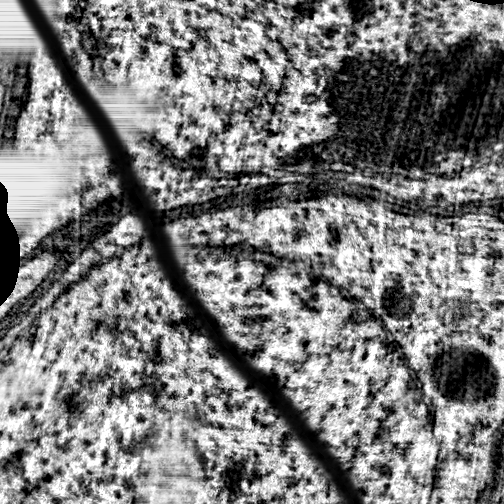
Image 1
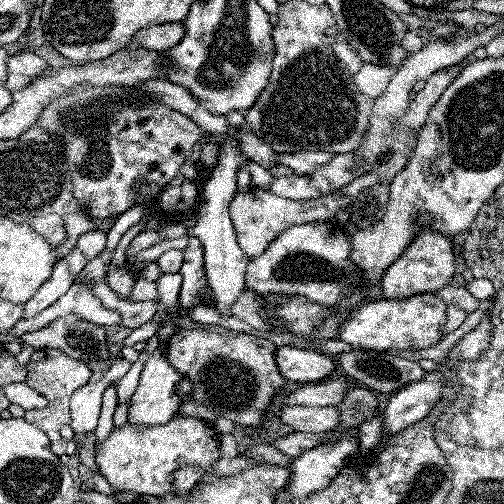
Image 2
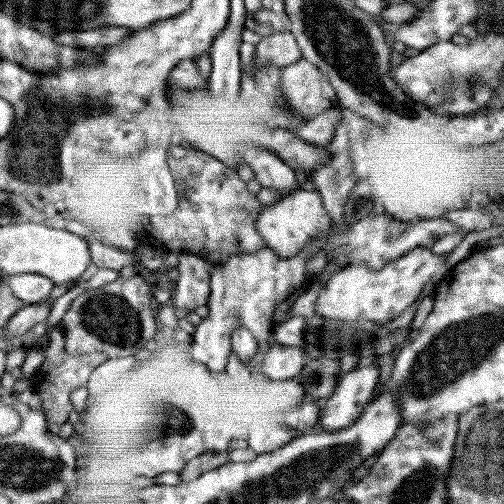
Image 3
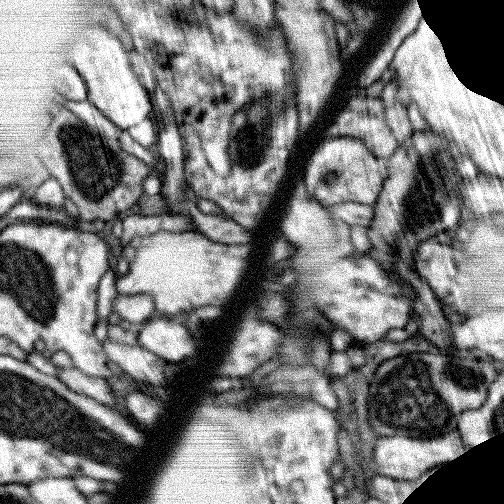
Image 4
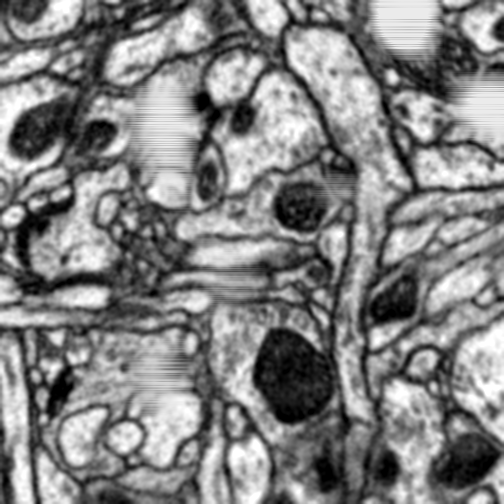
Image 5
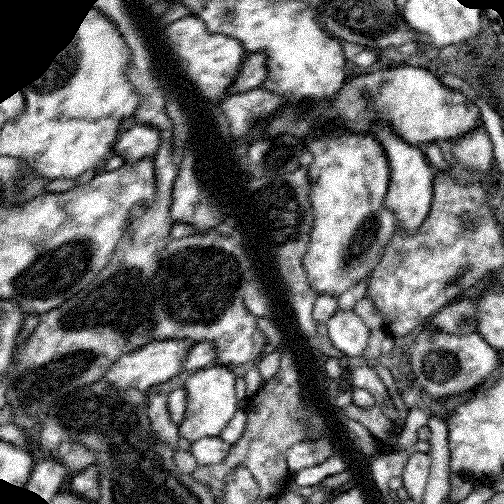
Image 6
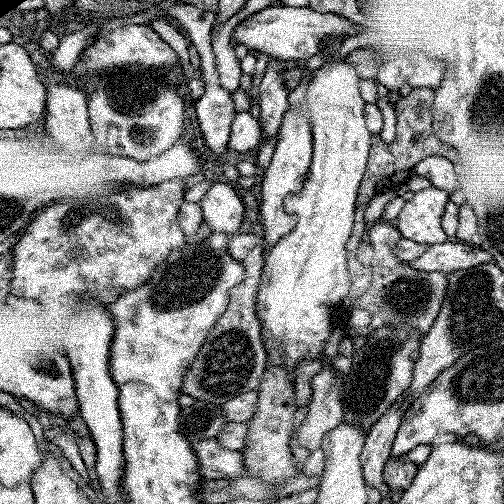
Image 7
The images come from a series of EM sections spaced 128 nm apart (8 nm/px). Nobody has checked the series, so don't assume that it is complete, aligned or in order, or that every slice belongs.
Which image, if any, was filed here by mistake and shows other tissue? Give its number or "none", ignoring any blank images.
1

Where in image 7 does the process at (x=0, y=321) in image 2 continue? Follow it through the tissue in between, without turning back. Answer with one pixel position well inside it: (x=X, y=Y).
(x=439, y=172)

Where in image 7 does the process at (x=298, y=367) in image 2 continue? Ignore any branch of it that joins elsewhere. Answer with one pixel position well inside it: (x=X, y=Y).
(x=220, y=208)

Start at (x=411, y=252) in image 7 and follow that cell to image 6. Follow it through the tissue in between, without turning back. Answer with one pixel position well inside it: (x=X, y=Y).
(x=201, y=355)

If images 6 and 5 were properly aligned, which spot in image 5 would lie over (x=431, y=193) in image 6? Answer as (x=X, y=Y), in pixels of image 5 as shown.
(x=235, y=53)

